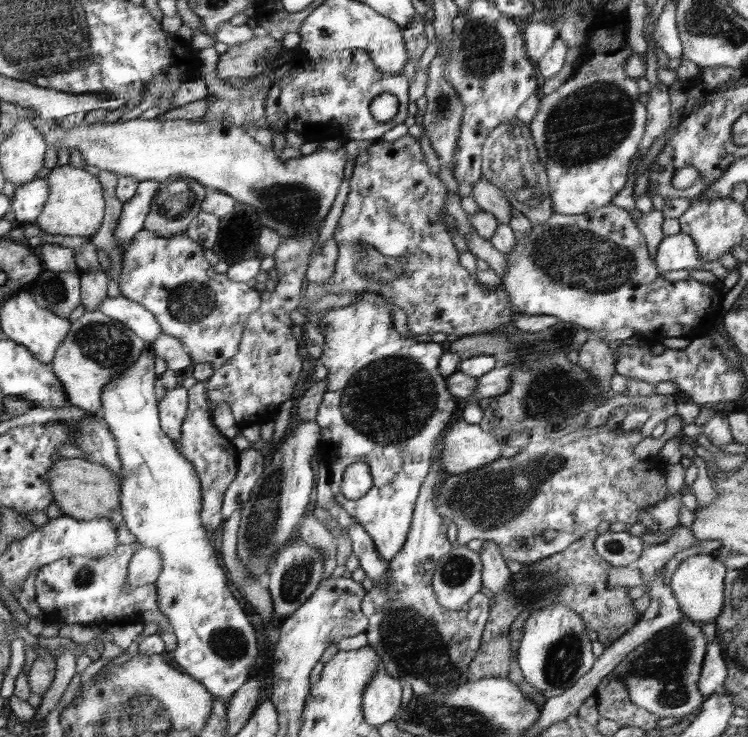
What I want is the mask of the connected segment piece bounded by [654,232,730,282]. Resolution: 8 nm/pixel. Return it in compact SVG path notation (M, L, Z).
M682 232L665 236L654 255L659 274L664 271L711 269L722 282L730 272L724 268L718 259L704 262L698 257L698 247L690 235Z

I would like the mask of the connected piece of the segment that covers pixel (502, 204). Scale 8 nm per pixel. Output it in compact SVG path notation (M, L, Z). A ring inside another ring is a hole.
M481 176L472 185L472 196L481 210L494 216L499 223L508 223L512 206L495 183Z

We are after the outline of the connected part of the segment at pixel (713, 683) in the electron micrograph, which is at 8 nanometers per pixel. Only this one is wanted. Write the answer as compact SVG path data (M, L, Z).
M708 641L707 654L703 662L703 672L699 677L699 692L704 698L722 691L727 680L727 660L721 646L716 641Z

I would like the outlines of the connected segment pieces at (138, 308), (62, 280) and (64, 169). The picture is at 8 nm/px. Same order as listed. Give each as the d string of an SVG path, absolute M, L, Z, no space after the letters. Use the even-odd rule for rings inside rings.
M106 295L98 310L125 324L132 332L145 340L147 347L163 332L160 323L148 309L126 296Z
M43 269L39 278L30 285L30 292L40 307L50 309L56 315L70 315L82 302L81 273L52 272Z
M55 165L45 177L48 182L48 199L38 216L37 226L46 234L62 234L66 236L83 236L92 238L103 226L104 196L103 184L98 182L96 175L72 165ZM92 234L92 236L88 236Z

